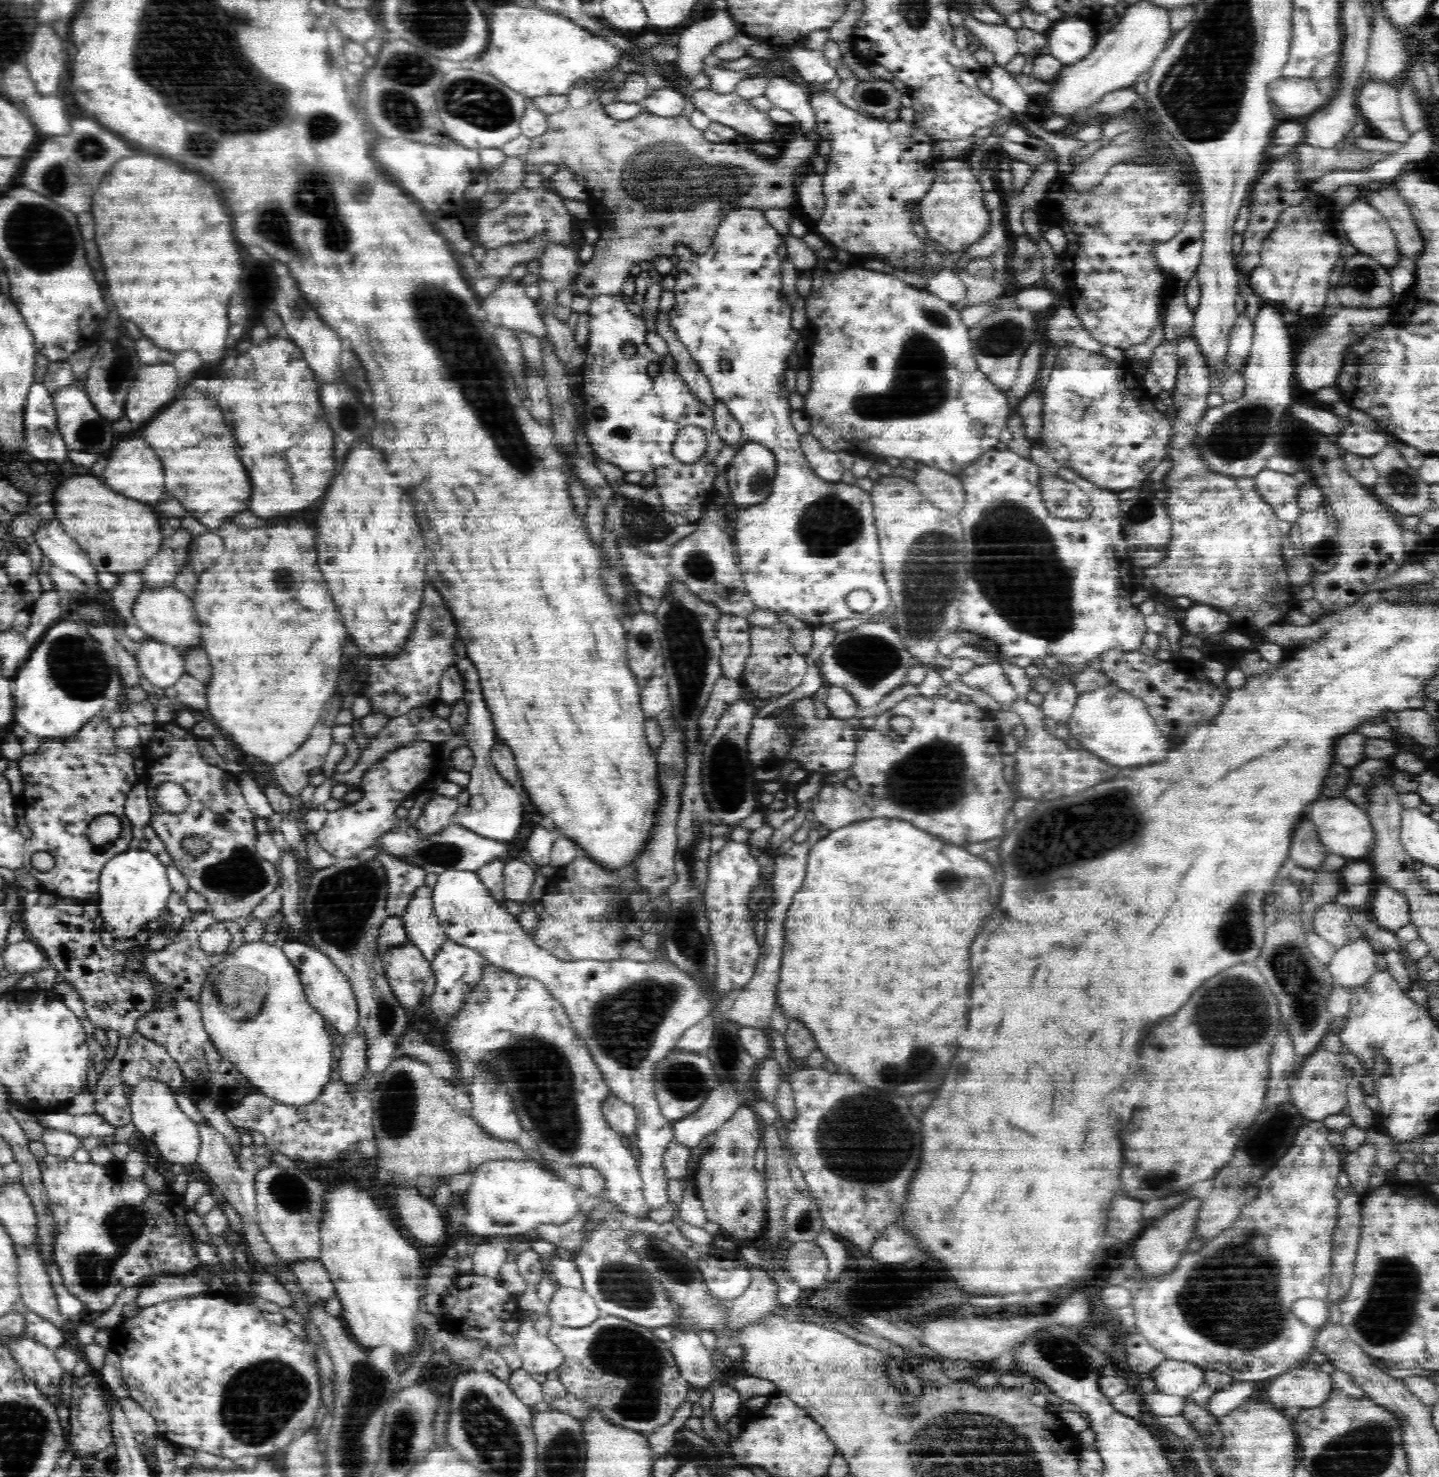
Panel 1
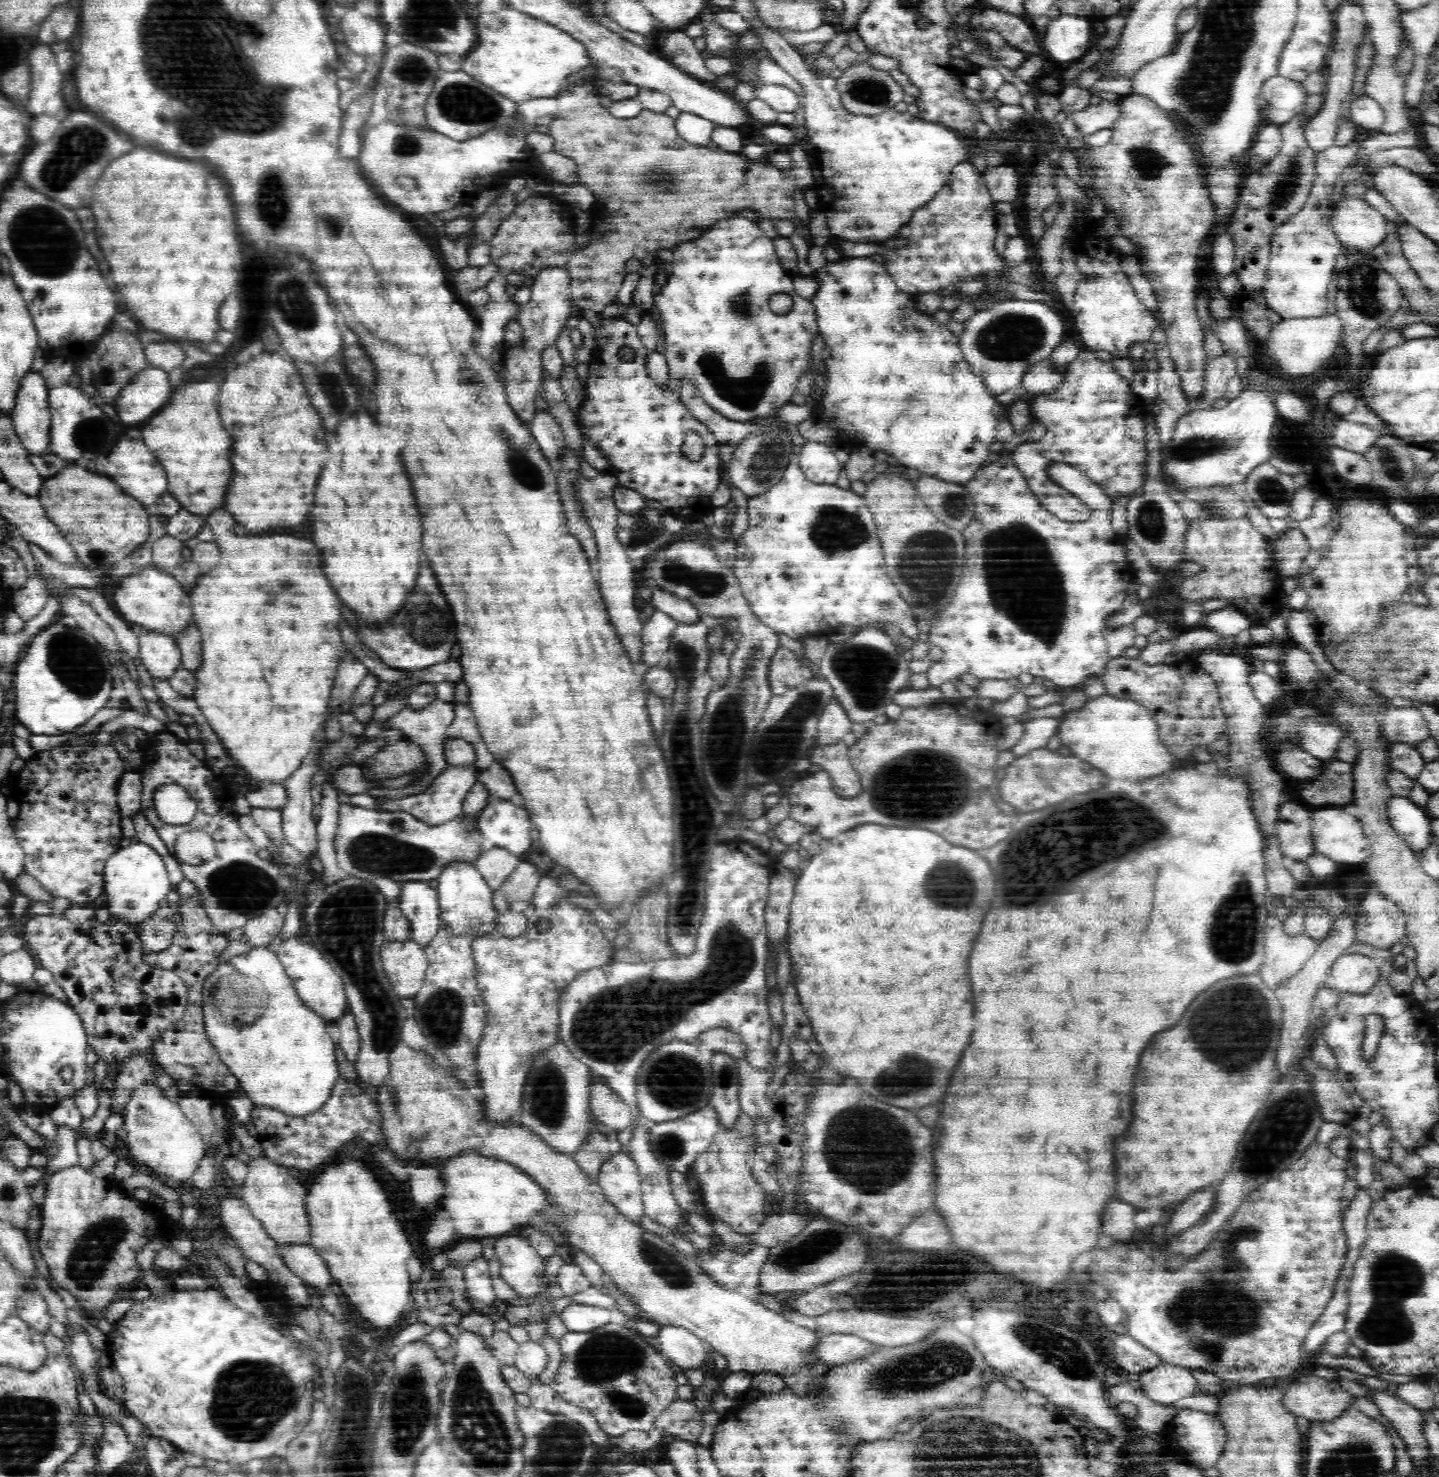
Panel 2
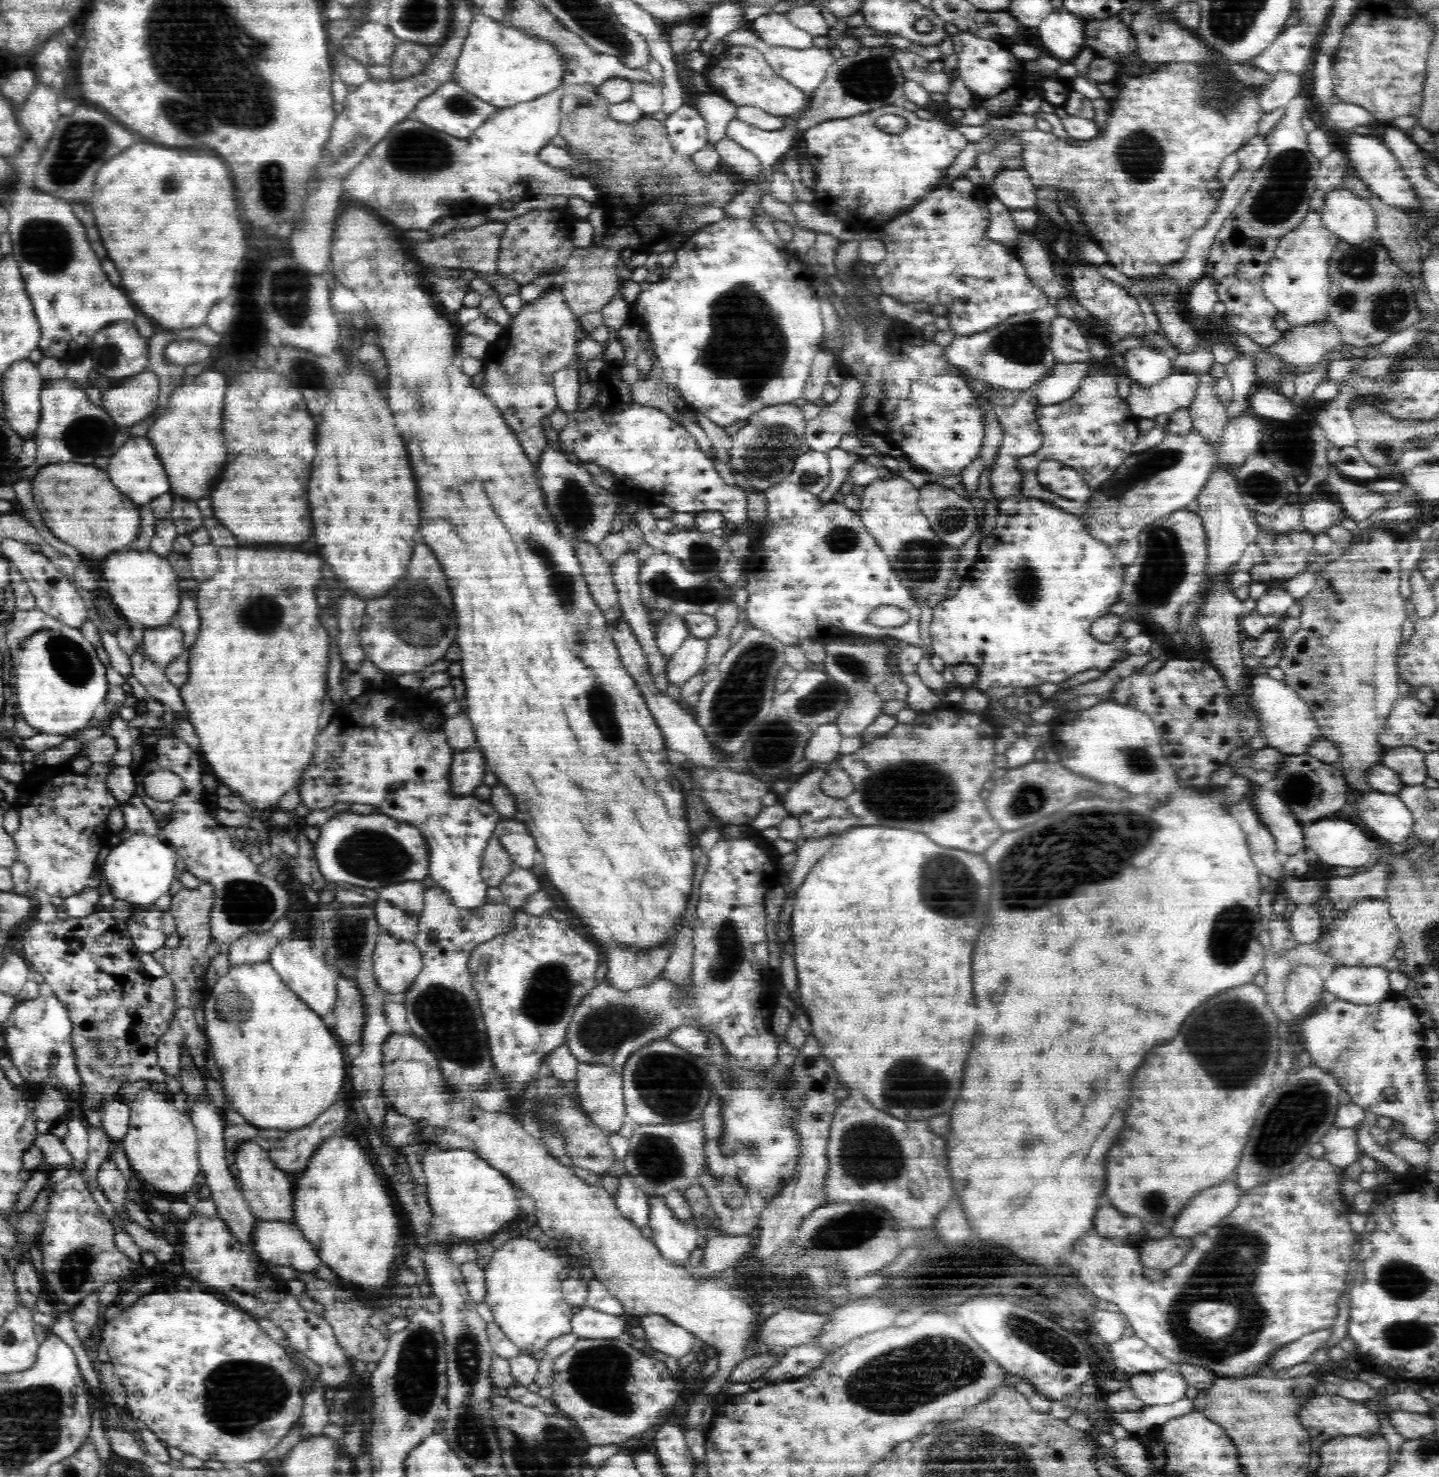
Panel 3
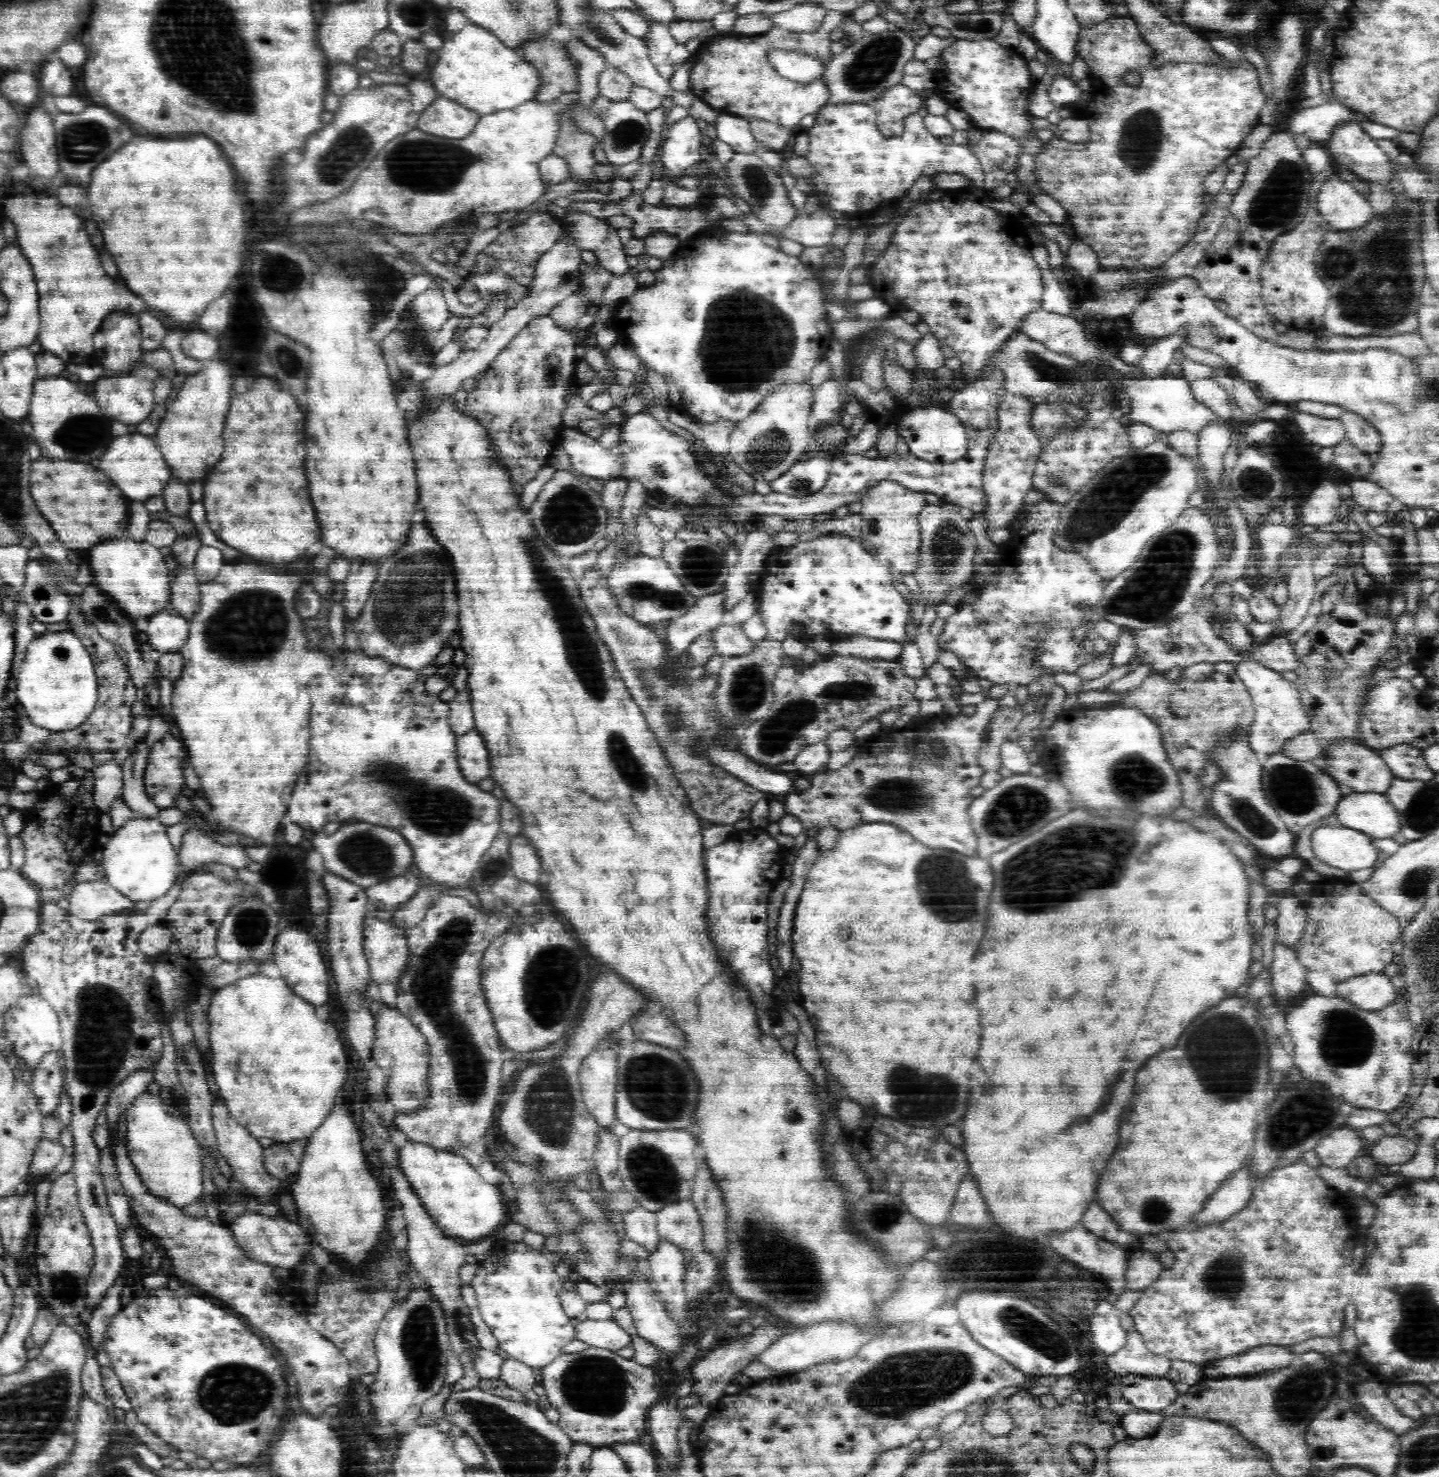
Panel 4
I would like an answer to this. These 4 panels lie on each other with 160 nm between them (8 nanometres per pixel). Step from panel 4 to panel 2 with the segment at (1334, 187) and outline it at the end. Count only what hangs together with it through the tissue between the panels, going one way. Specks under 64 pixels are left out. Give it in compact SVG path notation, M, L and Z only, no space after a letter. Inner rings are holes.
M1344 197L1333 205L1331 227L1344 248L1372 250L1387 236L1386 218L1364 199Z

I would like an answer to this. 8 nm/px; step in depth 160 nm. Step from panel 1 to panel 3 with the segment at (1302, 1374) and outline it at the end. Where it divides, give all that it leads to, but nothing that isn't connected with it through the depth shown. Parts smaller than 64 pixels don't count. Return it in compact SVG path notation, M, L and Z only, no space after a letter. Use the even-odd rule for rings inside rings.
M1323 1390L1314 1392L1309 1401L1300 1410L1300 1422L1308 1431L1311 1450L1319 1452L1321 1446L1330 1438L1340 1434L1361 1434L1370 1436L1376 1434L1380 1429L1380 1416L1371 1410L1365 1401L1354 1401L1339 1395L1327 1394Z

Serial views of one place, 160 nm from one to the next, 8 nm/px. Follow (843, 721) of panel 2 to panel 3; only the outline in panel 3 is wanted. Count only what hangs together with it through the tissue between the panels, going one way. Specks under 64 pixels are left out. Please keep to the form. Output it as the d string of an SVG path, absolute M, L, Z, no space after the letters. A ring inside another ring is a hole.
M836 722L820 724L818 730L814 732L812 738L807 742L803 758L810 762L812 768L816 763L828 763L840 754L842 739L843 736L840 734Z

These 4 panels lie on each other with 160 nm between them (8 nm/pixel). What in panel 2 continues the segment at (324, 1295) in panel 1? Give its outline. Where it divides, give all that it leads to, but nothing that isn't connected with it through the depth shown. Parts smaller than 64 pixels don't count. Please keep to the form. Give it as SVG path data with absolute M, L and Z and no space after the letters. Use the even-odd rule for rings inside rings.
M310 1242L302 1245L277 1243L277 1247L287 1267L306 1282L306 1285L316 1286L316 1290L330 1286L333 1276L320 1253Z

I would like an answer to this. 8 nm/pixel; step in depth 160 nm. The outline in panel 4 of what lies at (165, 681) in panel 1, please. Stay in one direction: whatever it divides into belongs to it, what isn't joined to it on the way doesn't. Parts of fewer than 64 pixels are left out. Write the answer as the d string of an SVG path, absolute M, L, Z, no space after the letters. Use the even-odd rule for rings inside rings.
M162 611L160 616L148 618L147 643L161 654L176 653L188 640L190 623L182 616Z

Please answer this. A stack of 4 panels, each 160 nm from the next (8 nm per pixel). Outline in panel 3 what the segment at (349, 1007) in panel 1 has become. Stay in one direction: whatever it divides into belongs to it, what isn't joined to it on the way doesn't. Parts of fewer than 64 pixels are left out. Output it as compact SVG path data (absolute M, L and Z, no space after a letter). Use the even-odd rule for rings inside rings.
M294 932L288 940L279 943L274 949L269 961L279 974L280 979L304 1001L309 1008L320 1017L334 1012L339 996L339 985L336 978L328 972L327 957L318 958L310 948L306 938Z

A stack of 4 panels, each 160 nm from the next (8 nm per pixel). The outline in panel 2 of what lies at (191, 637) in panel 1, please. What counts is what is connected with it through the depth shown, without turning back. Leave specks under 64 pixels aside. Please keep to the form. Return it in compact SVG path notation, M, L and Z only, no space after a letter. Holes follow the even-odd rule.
M154 562L146 568L126 576L114 590L114 604L124 621L130 621L161 635L175 636L184 632L194 621L189 592L166 571L158 569Z

